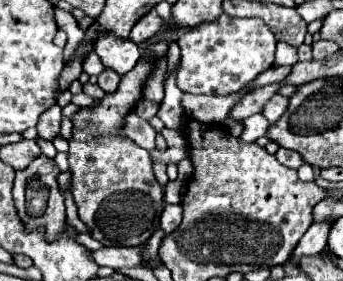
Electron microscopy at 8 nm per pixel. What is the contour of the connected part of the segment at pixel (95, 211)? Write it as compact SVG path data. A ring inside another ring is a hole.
M141 60L131 72L127 72L127 76L121 78L119 92L115 92L115 96L105 96L101 104L95 108L81 108L73 120L75 122L73 140L69 142L69 172L71 172L69 190L73 194L81 222L89 228L89 234L103 246L145 244L151 238L151 234L159 228L159 216L163 212L165 190L153 174L153 162L149 152L143 152L143 148L131 144L131 140L121 140L119 136L125 112L131 112L139 100L139 82L143 80L143 72L147 72L147 64L143 64Z

